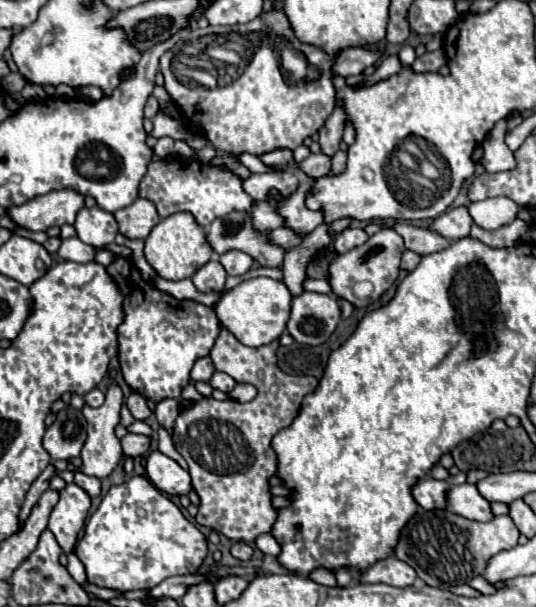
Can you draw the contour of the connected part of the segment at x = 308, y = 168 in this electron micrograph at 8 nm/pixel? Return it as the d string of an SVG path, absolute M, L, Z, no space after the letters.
M310 154L308 158L300 163L294 163L293 168L303 171L307 175L319 178L328 174L331 166L331 157L319 154Z

